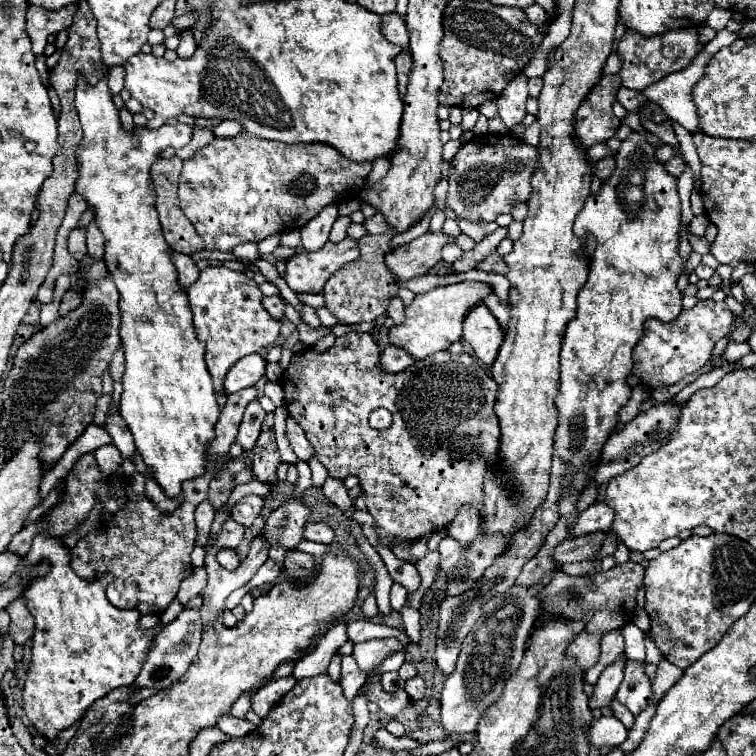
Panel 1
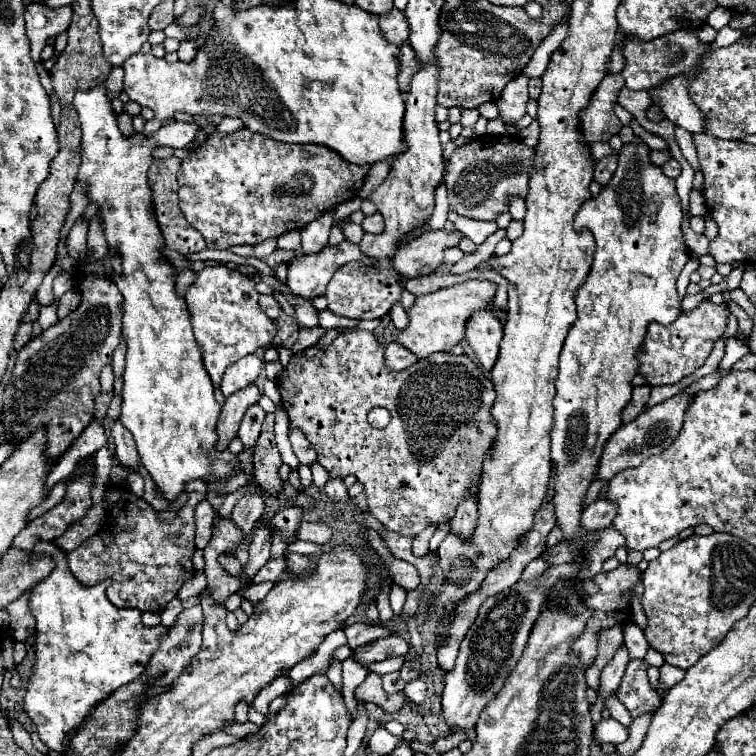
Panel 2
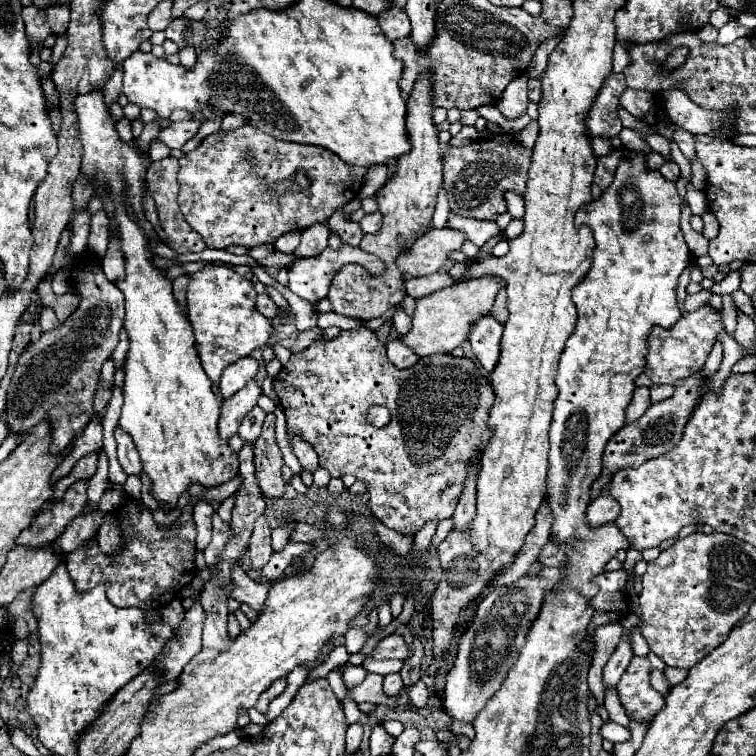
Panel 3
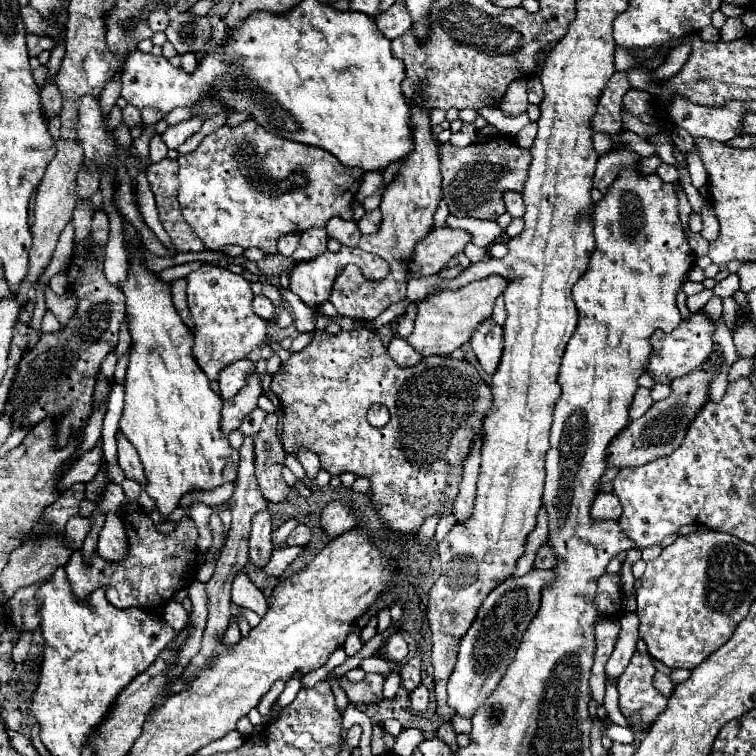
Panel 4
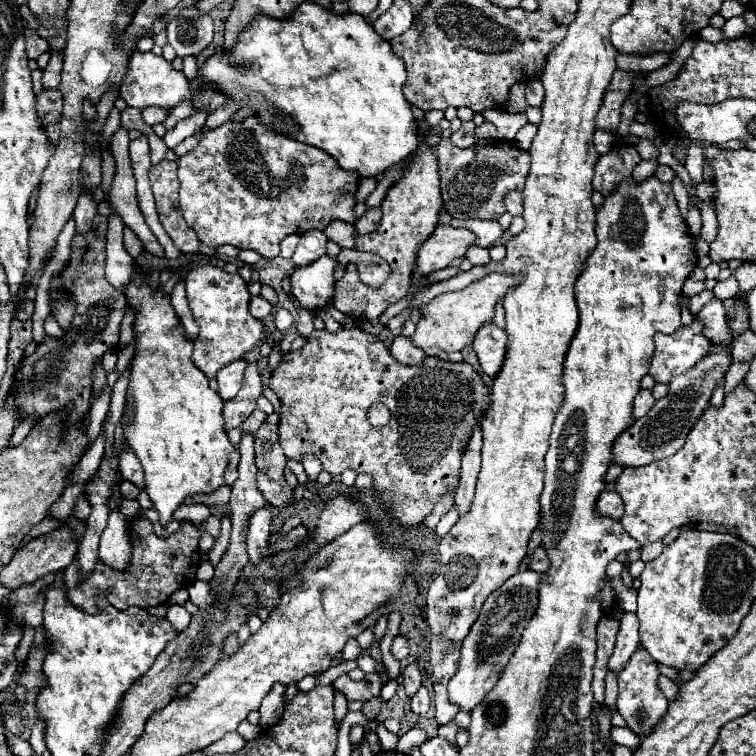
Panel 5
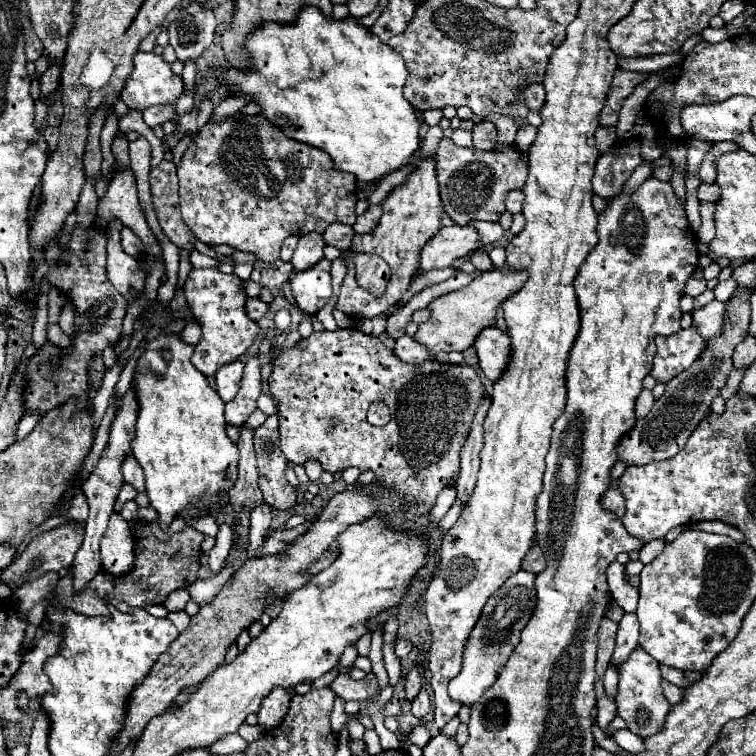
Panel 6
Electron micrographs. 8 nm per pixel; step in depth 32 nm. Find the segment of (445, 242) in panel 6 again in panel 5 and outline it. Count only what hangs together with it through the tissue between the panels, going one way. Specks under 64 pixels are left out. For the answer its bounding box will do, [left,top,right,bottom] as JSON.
[414,226,474,276]

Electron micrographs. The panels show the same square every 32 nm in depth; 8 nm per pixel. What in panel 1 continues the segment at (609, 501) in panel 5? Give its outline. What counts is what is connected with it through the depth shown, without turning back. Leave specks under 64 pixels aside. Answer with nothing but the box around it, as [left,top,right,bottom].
[568,502,614,538]

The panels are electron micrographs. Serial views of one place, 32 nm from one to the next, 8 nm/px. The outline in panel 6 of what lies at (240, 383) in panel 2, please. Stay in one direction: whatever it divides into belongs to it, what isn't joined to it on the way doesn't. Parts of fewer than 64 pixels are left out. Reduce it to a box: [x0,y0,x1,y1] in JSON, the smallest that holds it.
[216,360,244,402]

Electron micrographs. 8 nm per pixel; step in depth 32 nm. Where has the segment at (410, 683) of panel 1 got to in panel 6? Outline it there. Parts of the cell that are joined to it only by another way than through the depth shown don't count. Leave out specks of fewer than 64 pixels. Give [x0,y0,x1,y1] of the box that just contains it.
[412,688,430,718]

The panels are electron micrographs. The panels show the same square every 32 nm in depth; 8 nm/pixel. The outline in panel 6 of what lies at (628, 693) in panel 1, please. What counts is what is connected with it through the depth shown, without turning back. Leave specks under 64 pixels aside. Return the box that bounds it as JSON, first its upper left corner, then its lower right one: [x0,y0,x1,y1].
[616,648,670,738]

